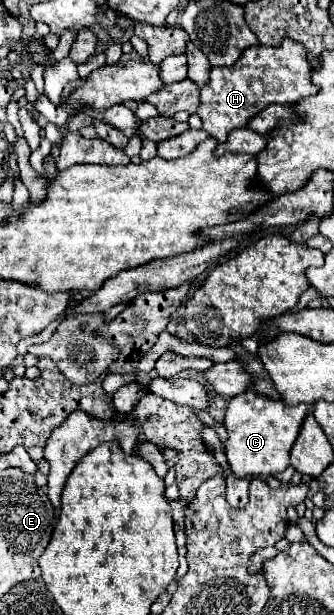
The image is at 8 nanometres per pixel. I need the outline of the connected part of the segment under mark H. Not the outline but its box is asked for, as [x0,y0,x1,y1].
[198,38,318,142]

